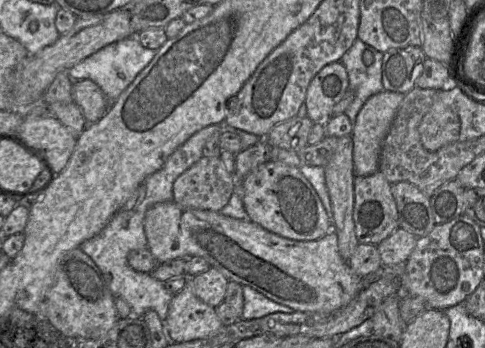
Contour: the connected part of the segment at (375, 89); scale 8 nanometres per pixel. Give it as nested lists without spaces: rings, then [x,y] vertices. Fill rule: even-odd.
[[[356,38],[350,49],[340,59],[348,74],[349,89],[355,94],[354,100],[344,112],[349,117],[352,127],[364,103],[372,95],[385,90],[382,84],[383,54]],[[365,50],[370,51],[374,57],[370,66],[366,66],[362,60]]]

